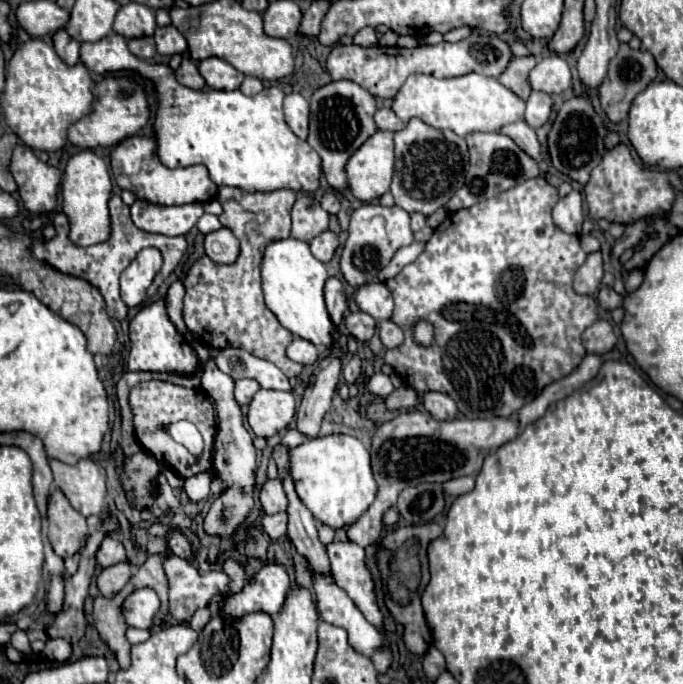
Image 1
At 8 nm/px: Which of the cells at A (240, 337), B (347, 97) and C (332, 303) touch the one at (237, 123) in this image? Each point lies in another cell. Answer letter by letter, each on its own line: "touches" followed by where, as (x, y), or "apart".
A: touches (259, 190)
B: touches (317, 155)
C: apart

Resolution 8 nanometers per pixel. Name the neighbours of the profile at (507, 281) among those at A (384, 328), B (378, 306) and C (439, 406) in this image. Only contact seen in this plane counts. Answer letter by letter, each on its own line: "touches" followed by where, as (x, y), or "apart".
A: touches (402, 334)
B: touches (391, 297)
C: touches (447, 395)

